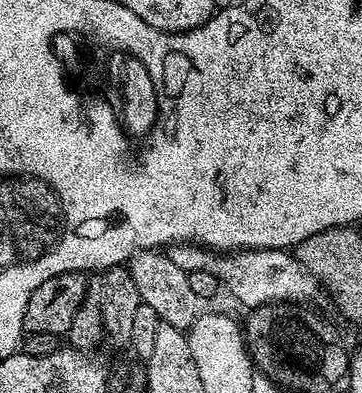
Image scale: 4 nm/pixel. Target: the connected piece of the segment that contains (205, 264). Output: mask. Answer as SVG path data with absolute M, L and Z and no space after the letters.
M176 244L167 251L168 258L183 271L210 272L220 279L233 298L245 309L273 304L304 304L320 292L320 283L305 270L295 255L285 250L253 250L218 253L195 244Z

